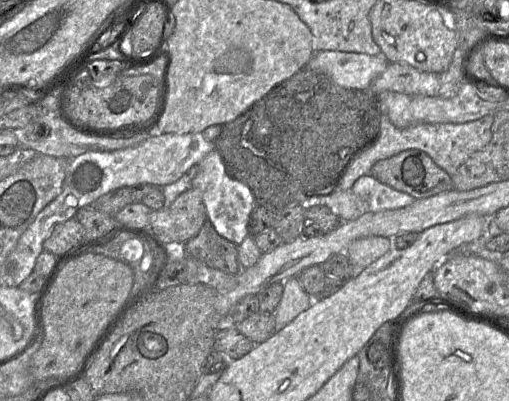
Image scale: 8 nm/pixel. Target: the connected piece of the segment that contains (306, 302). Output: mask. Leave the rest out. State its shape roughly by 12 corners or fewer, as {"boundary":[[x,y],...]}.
{"boundary":[[297,276],[284,281],[275,331],[308,309],[313,297]]}

